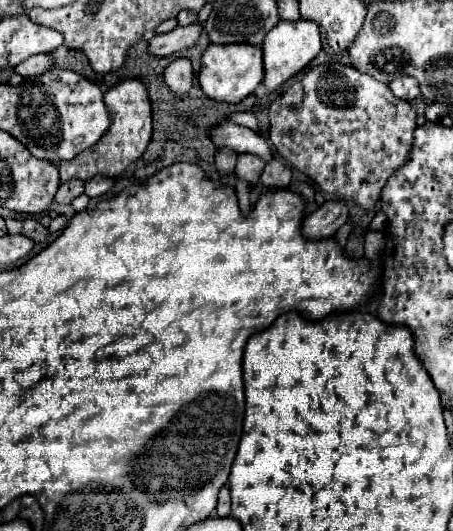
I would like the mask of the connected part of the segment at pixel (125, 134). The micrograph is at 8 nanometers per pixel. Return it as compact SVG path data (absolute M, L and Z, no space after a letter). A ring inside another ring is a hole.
M123 79L105 93L105 103L113 111L111 129L103 135L99 143L95 143L95 147L89 147L87 151L79 153L75 159L71 159L71 163L59 163L61 183L69 179L87 181L99 173L117 177L121 171L127 169L127 165L131 165L145 153L151 141L151 101L145 85L139 79Z

